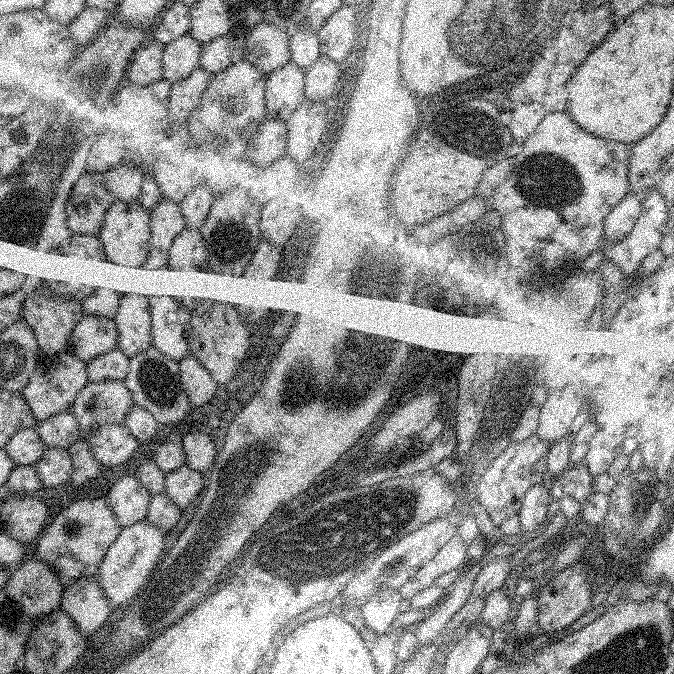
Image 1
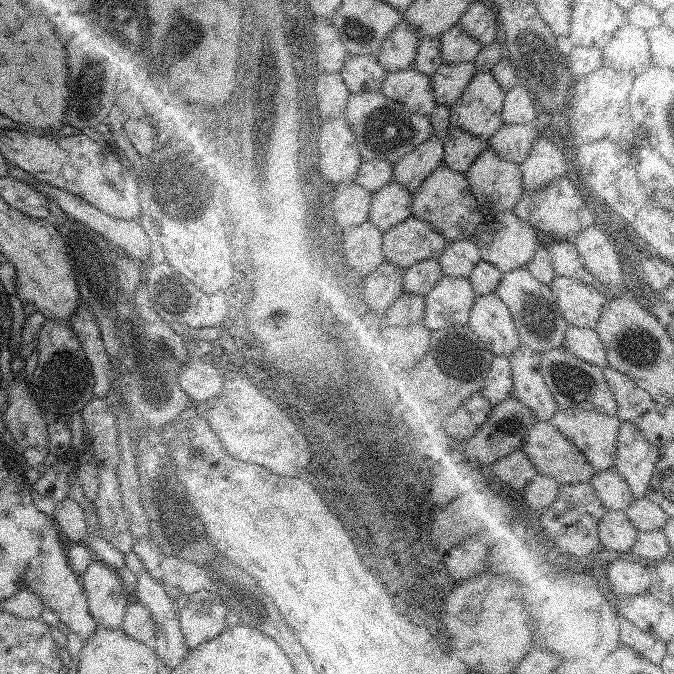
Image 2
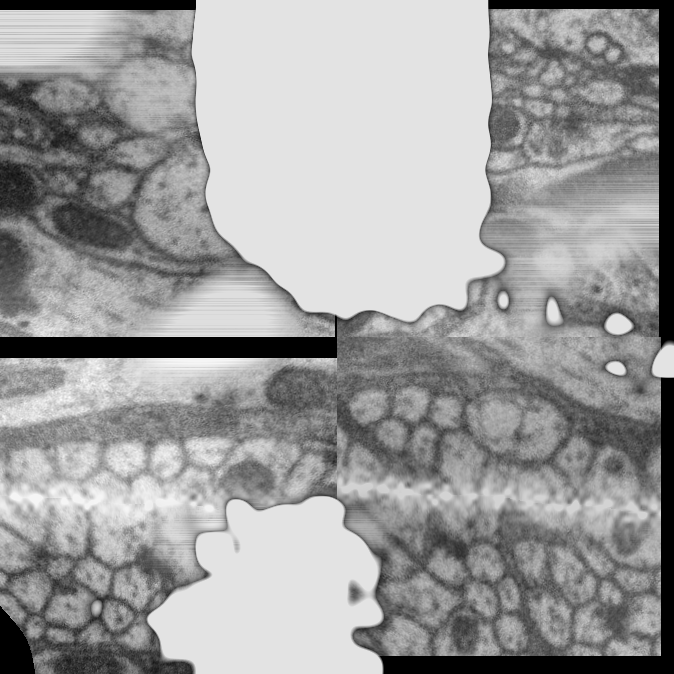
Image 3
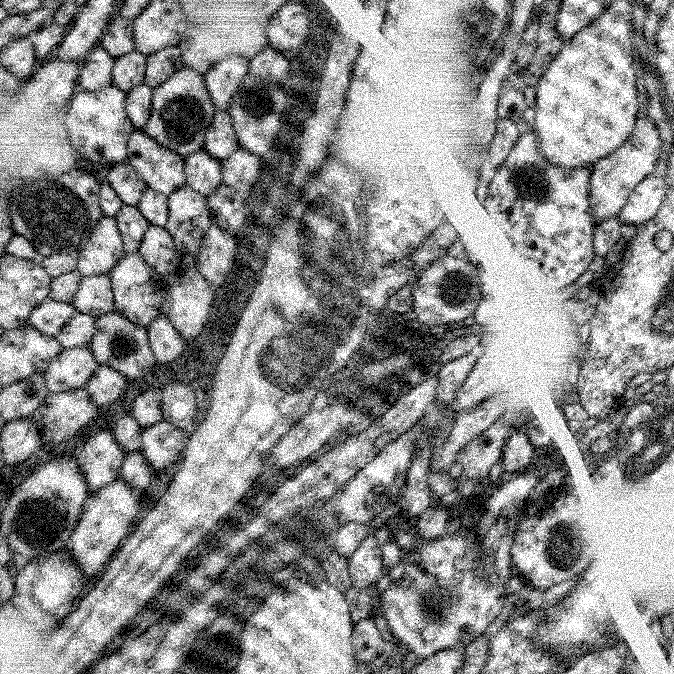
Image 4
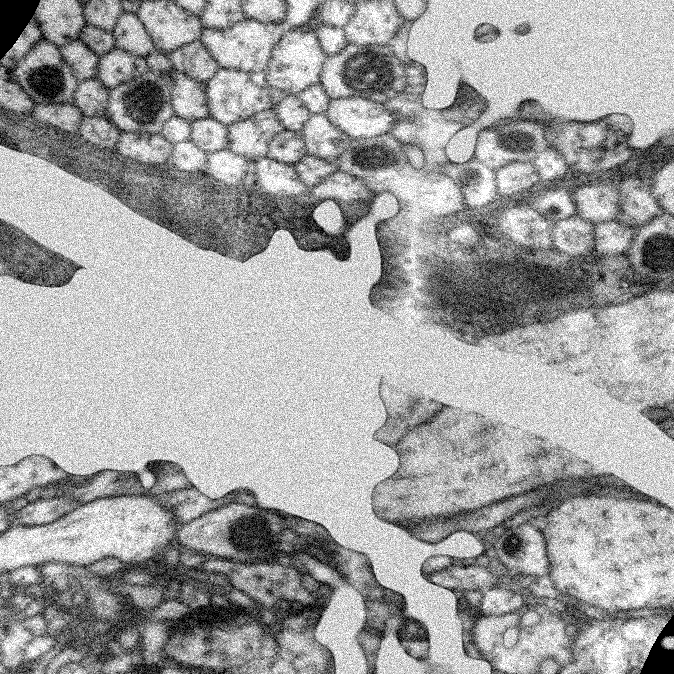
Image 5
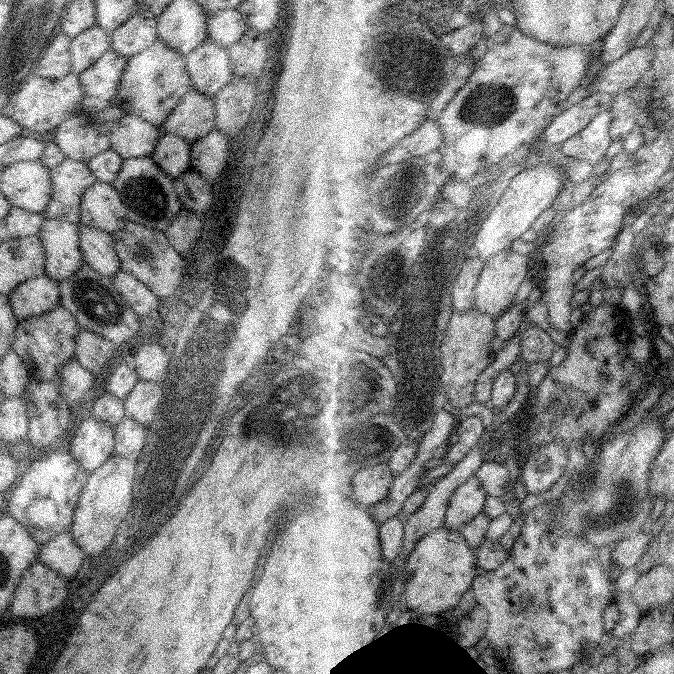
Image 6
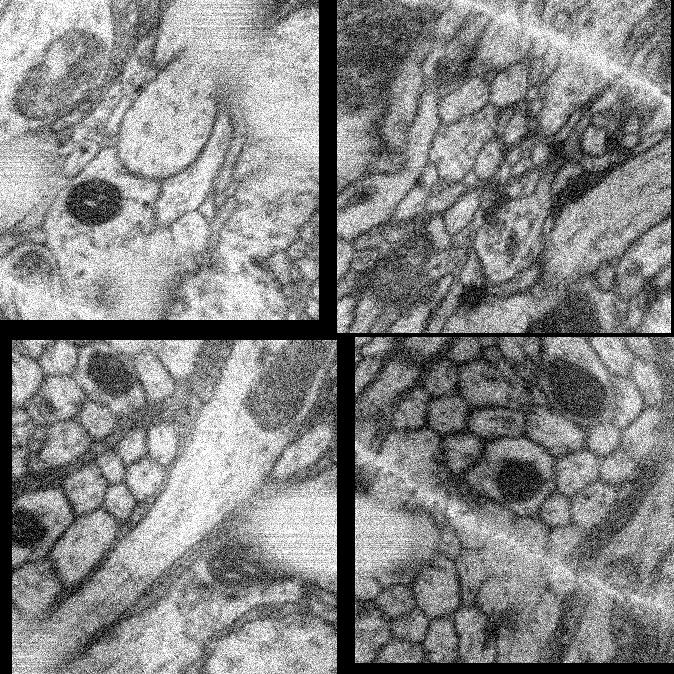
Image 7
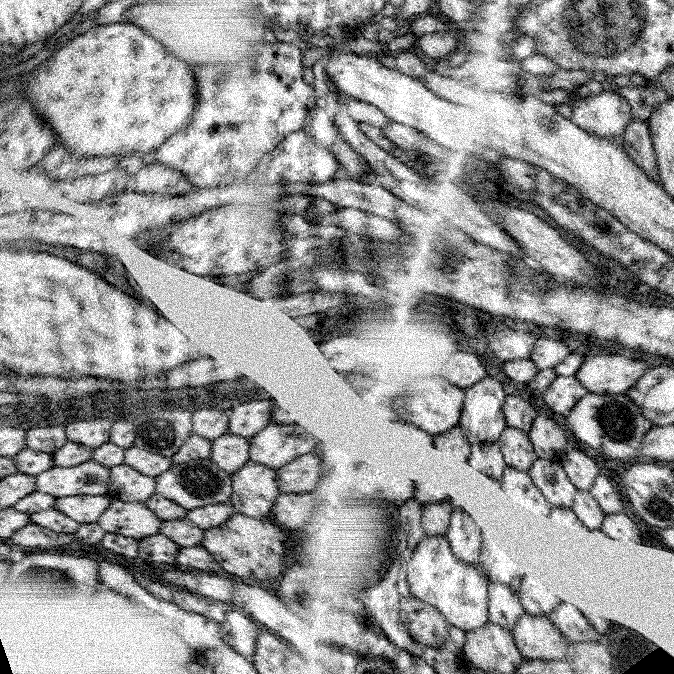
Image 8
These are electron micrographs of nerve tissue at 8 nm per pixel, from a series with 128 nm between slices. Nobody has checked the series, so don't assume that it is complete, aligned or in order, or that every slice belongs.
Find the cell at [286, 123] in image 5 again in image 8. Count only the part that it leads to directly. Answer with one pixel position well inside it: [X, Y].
[254, 486]

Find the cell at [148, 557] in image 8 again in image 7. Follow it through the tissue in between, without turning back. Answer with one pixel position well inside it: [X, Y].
[443, 381]

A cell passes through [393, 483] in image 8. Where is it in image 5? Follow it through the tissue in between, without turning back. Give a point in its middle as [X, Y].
[373, 25]

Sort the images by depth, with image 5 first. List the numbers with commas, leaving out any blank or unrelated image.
5, 2, 3, 6, 1, 7, 4, 8

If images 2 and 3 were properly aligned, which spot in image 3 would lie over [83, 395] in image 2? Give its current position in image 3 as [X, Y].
[514, 140]

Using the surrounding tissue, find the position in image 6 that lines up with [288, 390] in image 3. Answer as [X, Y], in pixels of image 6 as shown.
[224, 309]

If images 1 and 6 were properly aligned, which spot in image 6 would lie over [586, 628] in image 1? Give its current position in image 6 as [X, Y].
[574, 480]

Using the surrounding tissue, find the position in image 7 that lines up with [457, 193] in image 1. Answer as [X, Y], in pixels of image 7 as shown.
[13, 218]

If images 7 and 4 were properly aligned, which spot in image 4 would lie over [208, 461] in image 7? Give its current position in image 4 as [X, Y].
[226, 427]

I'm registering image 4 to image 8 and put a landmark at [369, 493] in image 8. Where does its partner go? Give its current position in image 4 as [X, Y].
[99, 235]

